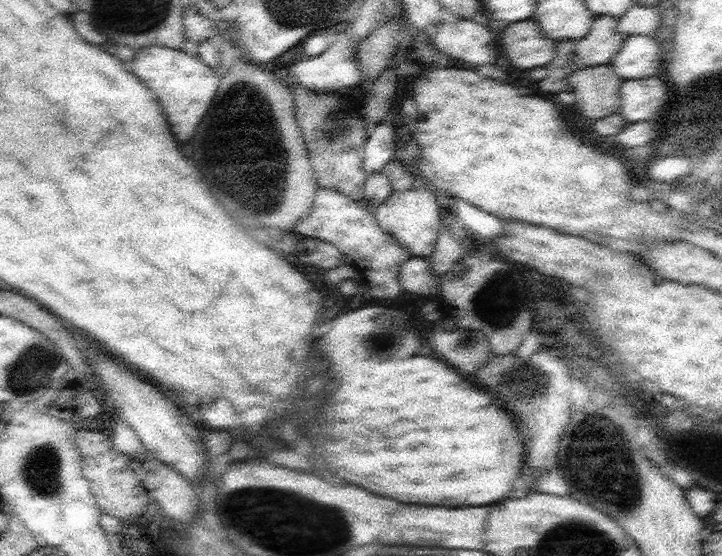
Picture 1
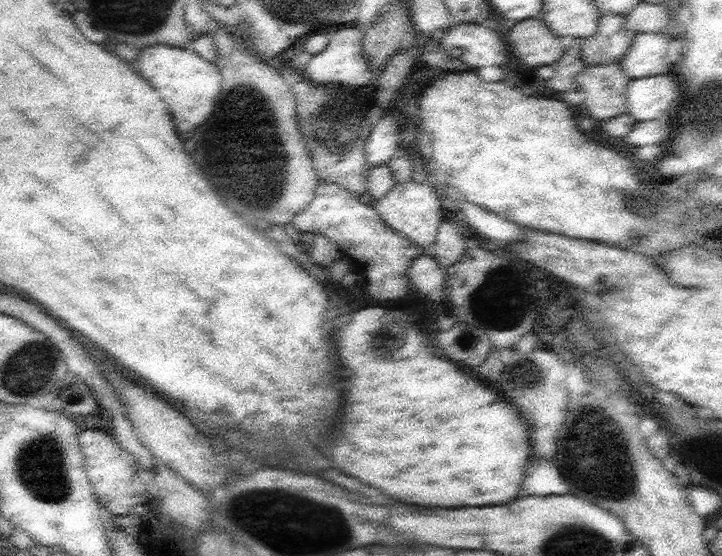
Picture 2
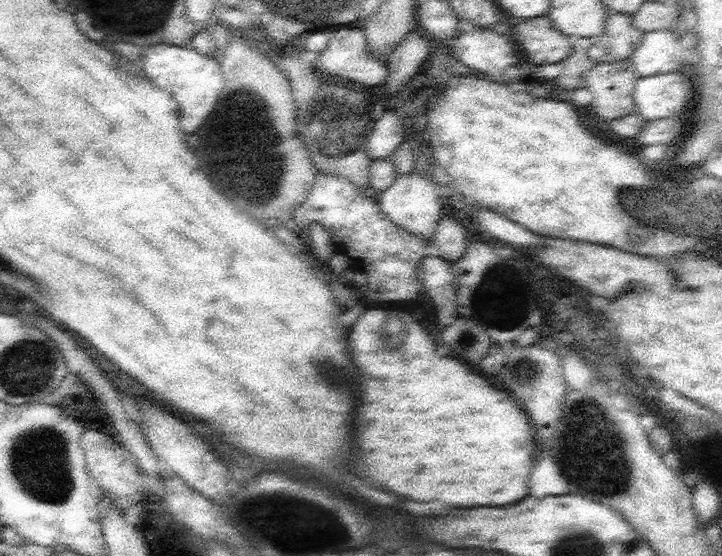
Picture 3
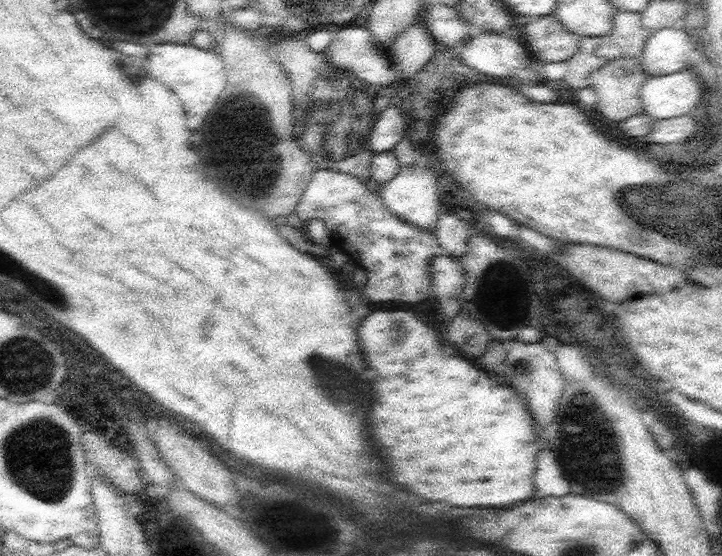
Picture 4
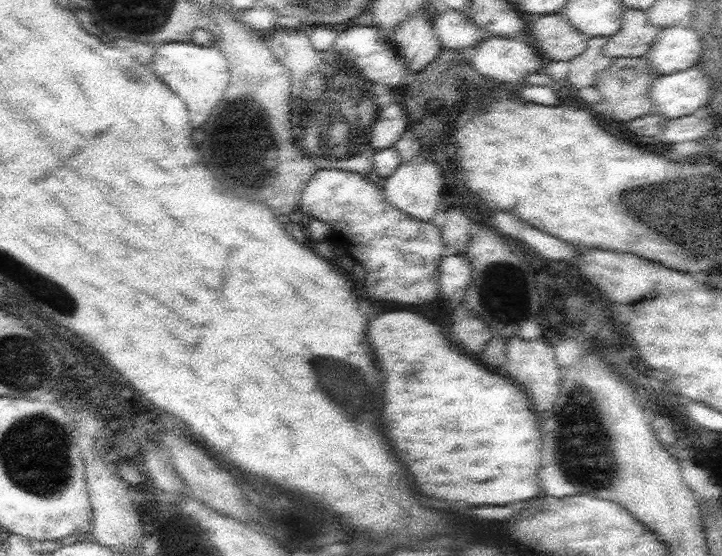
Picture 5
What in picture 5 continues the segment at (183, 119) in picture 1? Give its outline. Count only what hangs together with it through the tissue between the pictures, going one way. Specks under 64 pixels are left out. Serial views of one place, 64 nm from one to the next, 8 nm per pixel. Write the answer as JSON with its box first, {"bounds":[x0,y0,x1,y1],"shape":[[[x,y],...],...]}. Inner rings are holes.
{"bounds":[153,40,231,128],"shape":[[[217,40],[209,48],[201,48],[193,42],[163,44],[157,48],[153,64],[155,64],[157,78],[161,78],[175,92],[175,96],[179,96],[181,102],[185,102],[193,128],[201,126],[207,120],[209,112],[217,106],[221,96],[227,92],[229,78],[231,78],[229,64],[221,54]]]}

